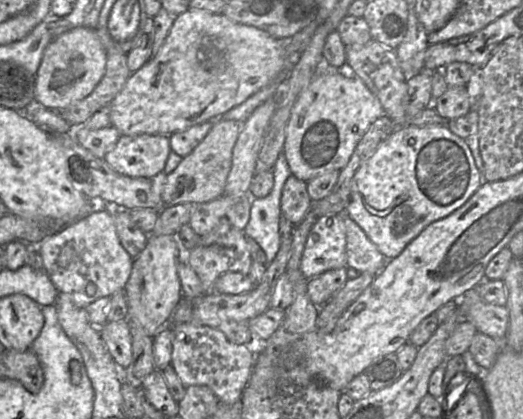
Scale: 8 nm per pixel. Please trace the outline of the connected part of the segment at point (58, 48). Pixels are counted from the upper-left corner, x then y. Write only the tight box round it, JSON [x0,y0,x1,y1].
[34,27,107,109]

